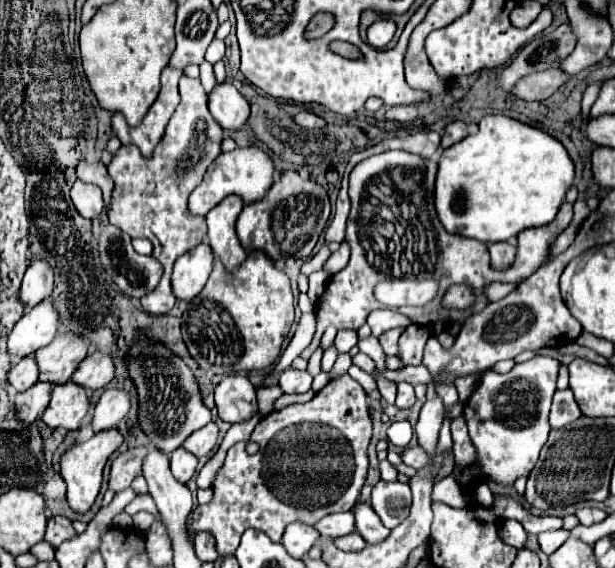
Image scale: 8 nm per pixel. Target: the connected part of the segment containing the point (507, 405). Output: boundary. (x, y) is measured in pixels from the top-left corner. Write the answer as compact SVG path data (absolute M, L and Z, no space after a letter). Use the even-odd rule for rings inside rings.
M534 356L528 362L516 364L508 374L498 374L486 370L478 388L473 392L464 408L464 415L469 436L476 448L477 473L474 480L460 486L464 494L472 492L478 482L496 482L496 484L512 484L520 476L528 476L534 468L542 446L548 440L550 424L548 412L552 394L556 390L560 362L550 356ZM490 478L490 479L479 479Z

